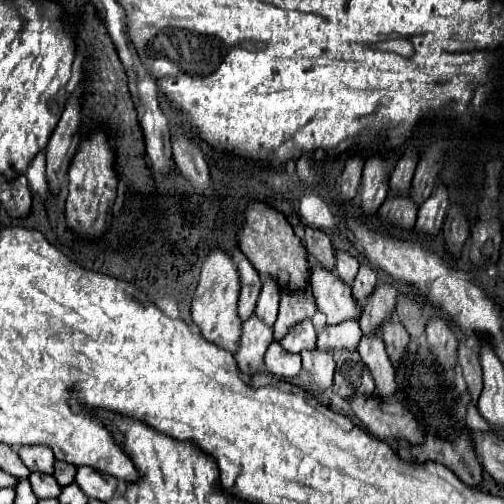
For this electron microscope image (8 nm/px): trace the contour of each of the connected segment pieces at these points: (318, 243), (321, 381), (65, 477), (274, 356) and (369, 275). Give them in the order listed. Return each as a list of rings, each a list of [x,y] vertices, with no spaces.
[[[305,227],[305,249],[309,253],[309,257],[317,263],[321,263],[323,269],[333,271],[335,265],[335,249],[331,245],[331,239],[327,233],[319,231],[319,229],[311,229]]]
[[[315,349],[301,353],[301,357],[303,357],[303,371],[307,371],[321,389],[329,389],[333,385],[333,371],[335,371],[333,353]]]
[[[57,461],[57,463],[55,463],[55,473],[53,473],[53,477],[57,479],[57,483],[59,483],[61,487],[65,487],[65,485],[71,485],[71,483],[73,483],[75,471],[77,471],[77,467],[73,467],[73,465],[69,465],[69,463],[63,463],[63,461]]]
[[[271,343],[267,355],[265,355],[265,367],[271,375],[281,379],[293,379],[301,371],[301,357],[293,355],[285,349],[281,349],[279,343]]]
[[[363,263],[359,267],[359,273],[355,277],[355,283],[353,283],[353,297],[359,301],[359,303],[365,303],[369,293],[373,293],[373,289],[377,287],[377,275],[375,275],[375,269],[371,269],[371,265]]]

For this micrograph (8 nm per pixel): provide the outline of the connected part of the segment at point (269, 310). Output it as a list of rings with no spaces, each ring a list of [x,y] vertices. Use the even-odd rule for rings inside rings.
[[[263,277],[263,289],[257,301],[257,309],[255,315],[265,321],[265,325],[273,327],[275,319],[277,319],[277,309],[279,309],[279,287],[275,285],[275,281],[271,277]]]

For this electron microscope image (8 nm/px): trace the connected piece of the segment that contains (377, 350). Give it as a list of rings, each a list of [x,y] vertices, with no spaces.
[[[379,335],[363,337],[359,343],[359,355],[363,363],[369,367],[371,377],[375,379],[375,387],[379,393],[377,397],[389,401],[399,391],[399,383],[395,381],[395,369],[387,357],[383,339]]]

